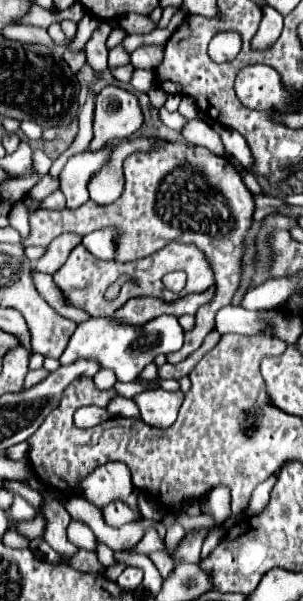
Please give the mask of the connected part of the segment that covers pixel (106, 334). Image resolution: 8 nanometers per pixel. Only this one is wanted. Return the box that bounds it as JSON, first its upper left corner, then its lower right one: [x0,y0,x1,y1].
[59,316,185,382]

